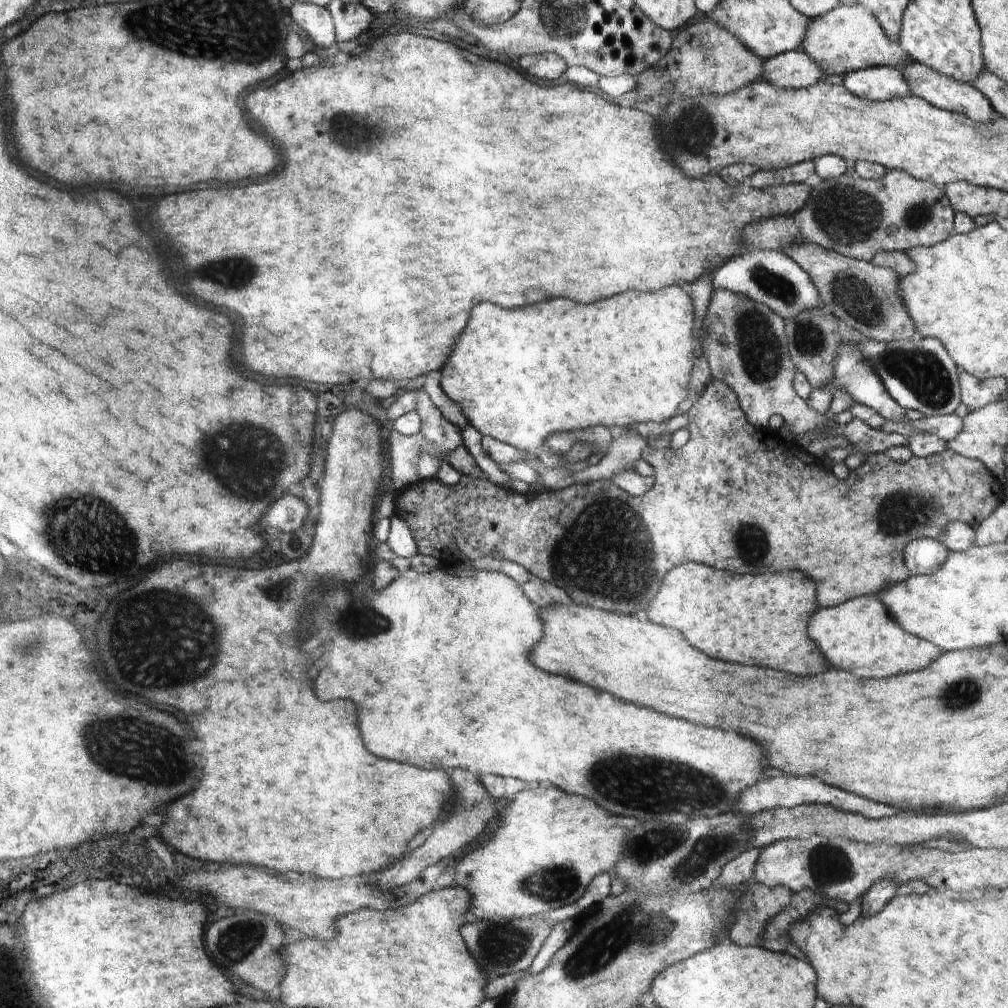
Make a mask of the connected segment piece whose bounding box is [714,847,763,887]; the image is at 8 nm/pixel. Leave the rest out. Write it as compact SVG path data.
M752 847L744 851L740 856L737 856L734 860L731 860L724 866L721 875L714 885L738 887L752 881L756 861L762 851L760 847Z

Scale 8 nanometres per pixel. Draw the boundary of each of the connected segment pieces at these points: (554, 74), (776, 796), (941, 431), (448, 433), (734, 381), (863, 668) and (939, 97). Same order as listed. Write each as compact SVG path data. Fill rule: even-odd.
M542 53L541 55L524 55L519 58L520 68L528 74L542 80L560 80L564 77L569 66L558 53Z
M770 776L770 780L764 780L757 783L754 787L747 789L742 795L741 799L732 812L740 813L741 815L753 816L755 813L761 813L768 809L791 809L798 805L820 803L823 805L830 805L834 808L840 809L842 812L854 813L865 816L869 819L878 820L884 817L891 817L901 813L902 809L879 803L863 796L842 790L841 788L826 784L816 776Z
M950 413L947 415L934 415L915 421L892 421L887 420L880 428L887 433L898 433L910 437L912 433L925 432L939 436L942 440L955 439L964 428L963 418Z
M416 386L416 412L421 418L421 432L440 451L453 451L463 444L462 430L446 420L421 386Z
M714 291L707 315L707 350L712 379L723 380L740 398L741 407L755 427L766 427L774 415L783 416L786 424L791 428L792 439L802 436L814 429L823 429L829 421L829 415L816 414L809 407L809 403L802 398L792 383L798 374L794 362L791 360L790 346L787 340L785 321L768 306L754 302L749 298L730 291Z
M871 595L848 600L836 608L822 608L822 612L810 617L807 633L822 644L822 652L834 660L834 668L854 672L854 676L862 678L888 678L921 671L942 656L935 644L900 628L885 604Z
M912 60L901 70L901 73L915 97L927 100L935 107L966 115L970 120L979 123L987 123L993 119L995 110L990 101L970 83L954 80L954 77L944 76L928 65Z

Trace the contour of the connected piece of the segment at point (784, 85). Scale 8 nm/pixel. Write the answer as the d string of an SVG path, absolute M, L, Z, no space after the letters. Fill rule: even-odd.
M788 51L766 59L762 79L779 89L805 89L820 82L824 72L804 52Z

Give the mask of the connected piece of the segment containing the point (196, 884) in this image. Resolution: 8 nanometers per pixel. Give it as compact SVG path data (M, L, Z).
M487 828L486 836L482 836L482 840L476 842L474 846L454 853L449 857L443 857L440 862L422 870L415 879L398 888L390 888L386 892L370 886L368 880L372 878L372 874L376 873L371 873L369 876L354 876L354 878L345 876L337 880L316 880L314 884L304 884L298 890L298 884L276 878L272 874L266 874L266 872L262 872L258 868L250 868L250 866L248 868L232 866L232 868L222 870L222 872L194 872L190 876L184 876L184 882L192 890L202 890L202 888L210 890L216 898L220 898L224 904L228 904L232 908L248 908L248 910L256 910L256 912L272 916L272 918L280 920L282 926L288 926L288 928L292 926L294 930L298 930L306 938L332 940L334 934L336 934L336 920L342 914L356 912L360 908L376 908L376 910L402 908L406 904L416 902L421 896L428 895L429 892L436 890L438 878L446 872L451 872L451 866L460 857L468 850L486 842L488 836L492 836L490 828Z

